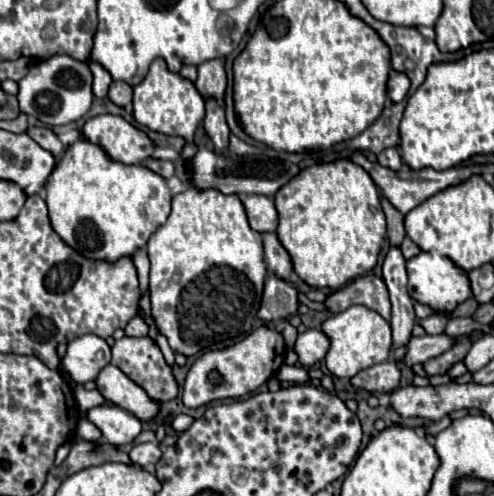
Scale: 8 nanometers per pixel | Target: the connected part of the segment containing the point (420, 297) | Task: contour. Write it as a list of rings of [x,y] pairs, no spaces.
[[[420,252],[418,256],[406,262],[406,270],[408,270],[408,292],[412,300],[430,306],[434,312],[452,312],[458,304],[472,298],[468,274],[460,266],[456,266],[450,258],[438,252]]]

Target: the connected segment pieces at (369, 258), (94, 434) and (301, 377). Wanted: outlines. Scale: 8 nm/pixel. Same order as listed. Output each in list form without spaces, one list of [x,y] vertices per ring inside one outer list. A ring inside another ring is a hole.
[[[336,160],[328,164],[314,164],[300,174],[296,174],[282,190],[278,190],[276,210],[280,216],[278,222],[278,238],[286,252],[292,256],[296,274],[314,288],[332,288],[338,290],[346,282],[352,282],[358,276],[364,276],[368,270],[376,266],[382,240],[386,234],[386,218],[378,198],[378,186],[366,174],[366,170],[350,160]]]
[[[86,422],[86,426],[78,426],[76,436],[82,440],[102,440],[102,432],[92,422]]]
[[[282,364],[276,378],[280,382],[294,382],[294,384],[302,384],[308,380],[308,372],[302,366],[290,366],[290,364]]]

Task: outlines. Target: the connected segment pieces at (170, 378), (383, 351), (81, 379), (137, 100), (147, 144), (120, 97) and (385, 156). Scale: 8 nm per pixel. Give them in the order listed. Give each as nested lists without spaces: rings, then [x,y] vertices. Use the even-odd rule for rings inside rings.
[[[124,336],[124,338],[116,340],[114,346],[112,346],[112,364],[118,366],[138,386],[142,386],[148,392],[148,396],[154,398],[154,400],[168,402],[168,400],[174,400],[178,396],[178,392],[180,392],[180,386],[176,382],[172,366],[164,360],[158,344],[150,336],[146,336],[146,338]]]
[[[350,306],[348,310],[330,316],[322,330],[330,338],[330,350],[326,354],[326,368],[338,378],[352,378],[364,368],[370,368],[378,362],[390,360],[392,356],[392,328],[390,324],[376,312],[366,306]]]
[[[86,334],[86,336],[80,336],[68,344],[66,356],[62,358],[62,366],[68,370],[68,374],[78,384],[74,394],[82,408],[92,406],[86,402],[92,402],[94,398],[98,400],[98,406],[106,404],[102,394],[88,392],[82,388],[82,384],[88,380],[94,380],[98,376],[98,372],[102,370],[102,366],[106,366],[106,364],[110,364],[110,346],[100,336]]]
[[[156,58],[150,64],[146,78],[134,86],[134,118],[142,126],[156,132],[192,140],[198,124],[204,120],[204,98],[198,94],[194,82],[182,78],[178,72],[170,72],[166,62],[162,58]]]
[[[114,114],[90,118],[82,128],[82,136],[94,144],[100,144],[110,158],[124,164],[140,164],[154,152],[154,142],[146,132]]]
[[[114,80],[114,82],[110,84],[108,98],[110,98],[116,106],[128,106],[128,104],[132,102],[132,86],[130,86],[128,82]]]
[[[398,148],[382,150],[382,154],[378,154],[378,164],[386,166],[390,170],[400,170],[402,168],[402,156],[400,156]]]

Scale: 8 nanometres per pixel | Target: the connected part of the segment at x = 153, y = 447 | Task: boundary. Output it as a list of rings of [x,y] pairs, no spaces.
[[[144,442],[144,444],[136,444],[130,450],[130,460],[138,466],[146,466],[146,464],[156,464],[162,458],[162,450],[156,442]]]

